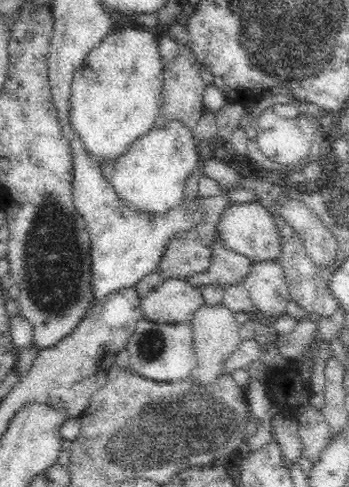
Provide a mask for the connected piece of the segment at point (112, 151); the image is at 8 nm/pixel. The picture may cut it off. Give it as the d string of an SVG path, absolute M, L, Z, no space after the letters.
M117 25L114 30L84 59L84 63L73 74L70 84L70 110L68 121L76 131L76 137L82 141L88 155L96 165L114 163L130 145L155 126L155 118L161 103L164 84L164 67L160 62L160 53L156 47L155 34L136 25Z

